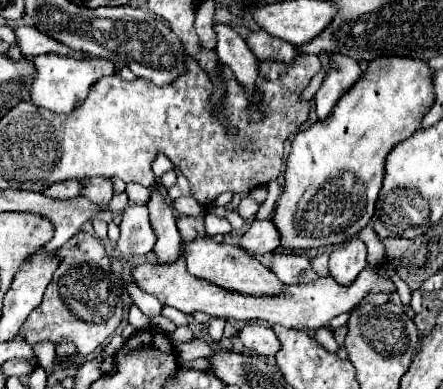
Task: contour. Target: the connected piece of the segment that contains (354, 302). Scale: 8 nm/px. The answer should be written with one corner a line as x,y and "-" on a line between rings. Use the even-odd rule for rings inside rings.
183,257
177,259
171,265
157,265
147,263
133,269
133,277
139,285
139,289
155,295
163,305
175,307
181,313
195,313
203,311
211,317
223,317
223,319
239,319
239,321
251,321
261,319
269,325
281,323
289,329
319,329
323,325
329,325
329,321
341,313
353,311
367,295
371,293
393,293
395,285
375,265
367,265
355,279
355,283
343,287
335,283
331,277
319,277
313,283
301,283
301,285
287,285
281,295
245,295
237,291
229,291
223,287
217,287
205,279
197,279
191,275
183,263

